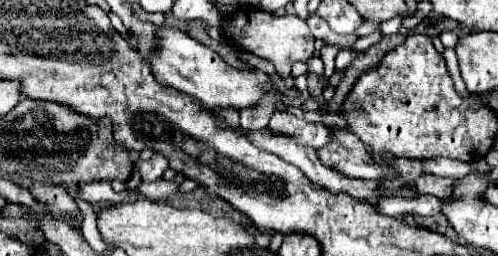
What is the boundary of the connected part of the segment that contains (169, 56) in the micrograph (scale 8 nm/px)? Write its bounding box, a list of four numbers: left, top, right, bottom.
[152,27,282,111]

